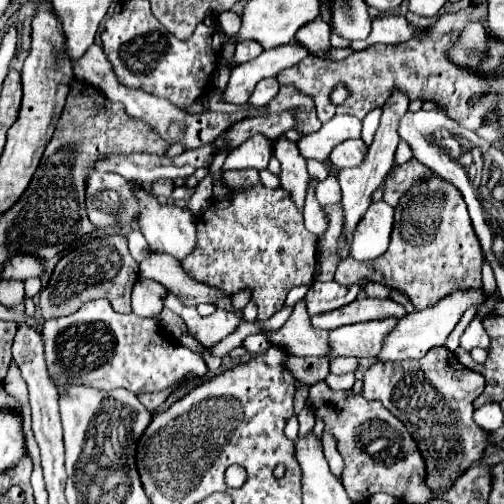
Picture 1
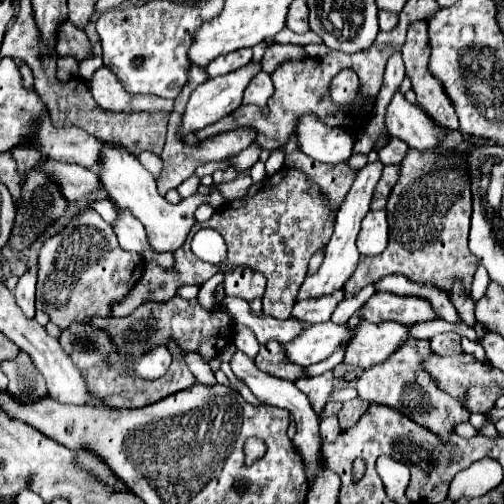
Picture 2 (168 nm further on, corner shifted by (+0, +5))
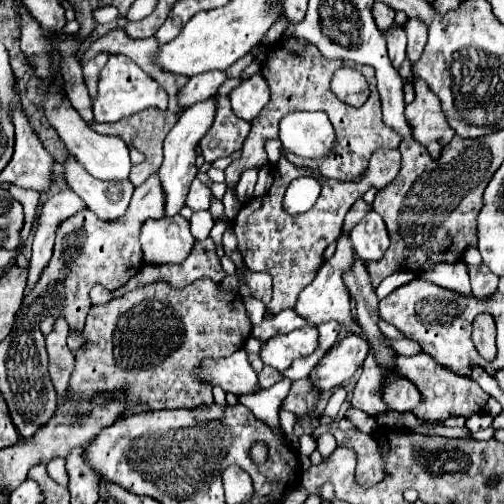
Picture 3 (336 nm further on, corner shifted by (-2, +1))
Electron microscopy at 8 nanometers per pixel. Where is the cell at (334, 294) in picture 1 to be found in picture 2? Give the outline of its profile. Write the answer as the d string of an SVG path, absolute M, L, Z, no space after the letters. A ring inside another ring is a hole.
M337 291L333 295L327 295L323 299L307 299L307 301L297 301L291 317L301 319L301 323L305 325L313 325L313 323L325 323L329 321L333 309L337 307L337 303L343 299L343 291Z

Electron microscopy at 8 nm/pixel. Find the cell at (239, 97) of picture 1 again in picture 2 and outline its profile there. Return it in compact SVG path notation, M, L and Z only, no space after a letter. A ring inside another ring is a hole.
M249 63L229 75L223 75L223 77L217 77L217 79L209 79L205 81L203 85L199 85L189 101L187 101L187 107L185 107L185 113L183 113L183 119L181 119L181 125L177 129L179 137L183 139L187 133L193 133L193 131L199 131L211 123L215 123L217 119L223 119L225 115L229 115L231 111L235 111L239 105L241 105L241 97L243 97L243 91L245 87L249 85L249 81L255 77L255 73L261 71L261 65L259 63Z

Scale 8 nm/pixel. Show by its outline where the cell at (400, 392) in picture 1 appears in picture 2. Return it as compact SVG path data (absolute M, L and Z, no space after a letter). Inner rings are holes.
M405 339L405 343L389 355L385 363L379 363L377 367L369 367L363 371L363 375L357 379L357 391L359 397L367 403L381 403L389 405L401 413L405 413L409 419L421 423L429 431L433 431L441 439L449 439L453 433L453 427L459 421L469 421L469 411L457 401L451 399L451 395L445 395L435 381L423 371L421 361L431 357L429 341L417 341L417 339Z

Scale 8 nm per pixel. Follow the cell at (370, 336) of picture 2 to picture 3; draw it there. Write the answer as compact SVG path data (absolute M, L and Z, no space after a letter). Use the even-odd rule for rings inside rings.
M357 335L345 337L311 371L313 385L317 389L321 389L321 391L339 387L341 383L345 383L363 365L367 355L369 355L367 341L359 339Z

